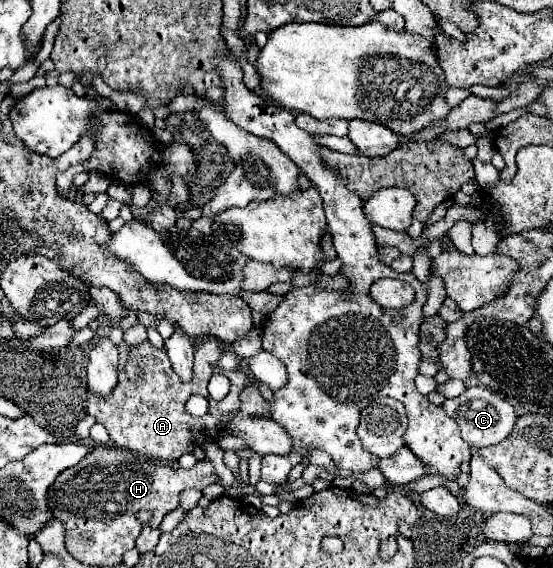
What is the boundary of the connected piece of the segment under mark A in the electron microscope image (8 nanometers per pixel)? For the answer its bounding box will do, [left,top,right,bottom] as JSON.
[88,338,250,460]

